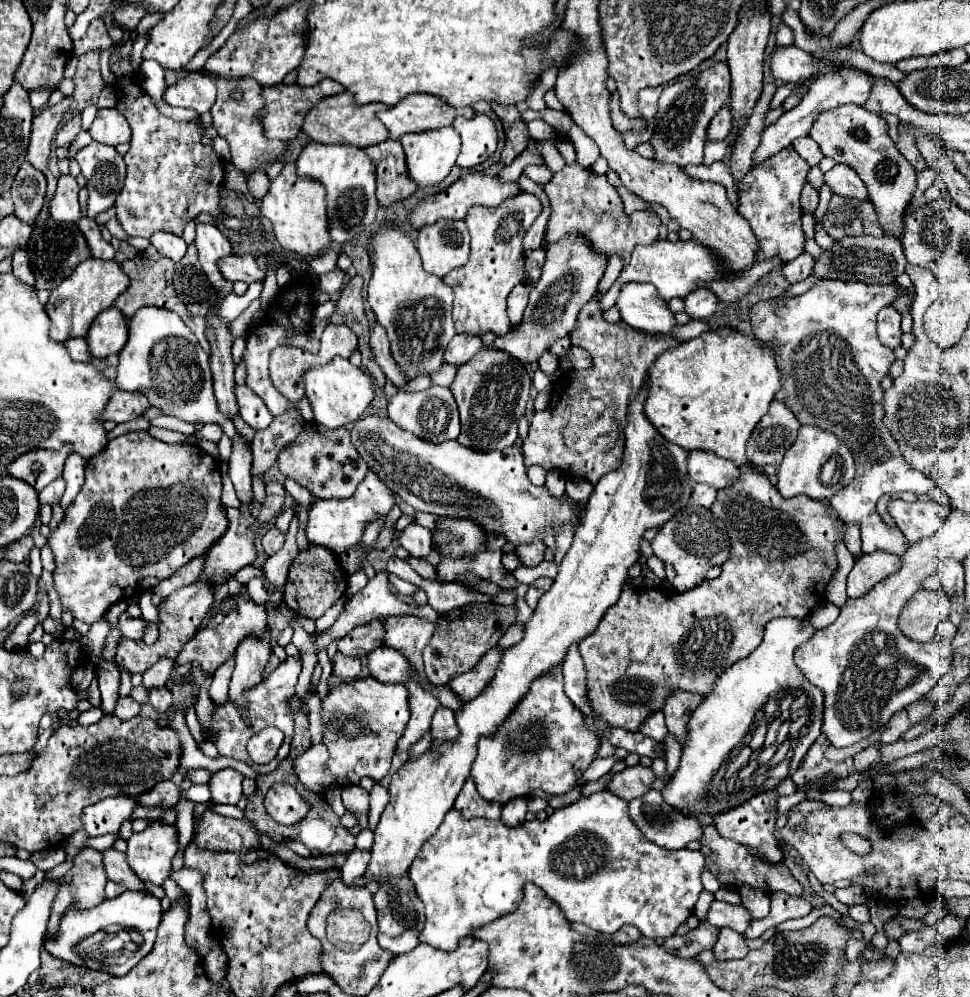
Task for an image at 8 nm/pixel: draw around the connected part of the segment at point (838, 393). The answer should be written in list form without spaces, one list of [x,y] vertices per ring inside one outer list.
[[[818,281],[818,283],[814,283],[812,289],[808,289],[808,291],[806,291],[804,295],[800,295],[800,297],[786,297],[784,301],[782,301],[782,299],[772,299],[772,301],[760,301],[760,303],[756,303],[756,305],[750,309],[750,321],[752,321],[752,331],[754,331],[756,339],[758,339],[758,341],[764,341],[764,343],[772,343],[772,347],[774,347],[776,365],[778,365],[778,369],[780,369],[780,379],[782,379],[782,389],[776,393],[776,399],[778,399],[780,403],[784,403],[784,405],[796,415],[796,419],[800,421],[800,425],[814,425],[814,427],[820,427],[820,429],[826,429],[826,431],[834,433],[838,439],[842,439],[842,441],[848,445],[848,449],[850,449],[852,455],[854,455],[856,475],[854,475],[854,479],[852,479],[850,485],[846,485],[842,491],[838,491],[838,495],[834,495],[834,497],[830,499],[834,511],[838,513],[838,517],[840,517],[844,523],[858,523],[858,525],[860,525],[860,531],[862,531],[862,553],[884,551],[884,553],[902,555],[902,553],[908,549],[908,543],[906,543],[906,539],[904,539],[900,533],[898,533],[898,535],[892,535],[892,527],[886,527],[886,525],[884,525],[884,521],[882,521],[882,519],[878,517],[878,513],[876,513],[876,501],[878,501],[882,495],[886,495],[886,493],[892,495],[892,493],[910,491],[910,493],[922,495],[922,493],[928,493],[932,487],[936,487],[936,483],[934,483],[930,477],[922,475],[920,471],[912,469],[912,467],[904,461],[904,457],[902,457],[900,451],[898,451],[898,445],[896,445],[894,437],[892,437],[890,431],[882,425],[882,415],[884,415],[884,411],[882,411],[882,395],[884,395],[884,391],[882,391],[882,387],[880,387],[880,381],[886,377],[886,373],[888,373],[890,365],[896,361],[896,357],[894,357],[892,349],[888,349],[886,345],[882,345],[880,339],[878,339],[878,335],[876,335],[876,315],[878,315],[878,311],[880,311],[882,307],[886,307],[886,305],[890,305],[890,303],[894,301],[894,295],[896,295],[896,285],[894,285],[894,283],[892,283],[892,285],[866,285],[866,283],[860,283],[860,281],[848,281],[848,283],[842,283],[842,281]]]

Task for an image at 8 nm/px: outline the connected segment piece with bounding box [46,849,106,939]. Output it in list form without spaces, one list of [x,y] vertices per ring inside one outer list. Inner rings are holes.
[[[82,849],[74,857],[72,869],[58,883],[58,895],[52,903],[50,923],[46,927],[46,939],[54,939],[54,931],[58,931],[58,923],[62,921],[62,915],[66,915],[70,907],[90,909],[102,903],[104,885],[106,875],[100,851]]]

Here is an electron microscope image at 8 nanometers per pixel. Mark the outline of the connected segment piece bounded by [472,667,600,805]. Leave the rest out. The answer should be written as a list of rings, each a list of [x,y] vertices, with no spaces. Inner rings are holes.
[[[558,667],[544,679],[532,683],[526,697],[492,739],[482,737],[478,741],[478,757],[472,765],[472,777],[484,799],[502,805],[526,796],[532,789],[562,795],[574,787],[594,761],[598,745],[598,737],[584,727],[582,713],[564,695],[562,669]]]

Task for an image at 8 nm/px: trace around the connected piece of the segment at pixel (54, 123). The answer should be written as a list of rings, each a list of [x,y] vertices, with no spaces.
[[[64,97],[58,105],[50,107],[50,109],[44,109],[44,111],[34,115],[26,161],[32,167],[38,167],[38,171],[46,171],[52,137],[58,131],[58,123],[60,123],[64,111],[68,109],[68,105],[70,105],[70,97]]]

